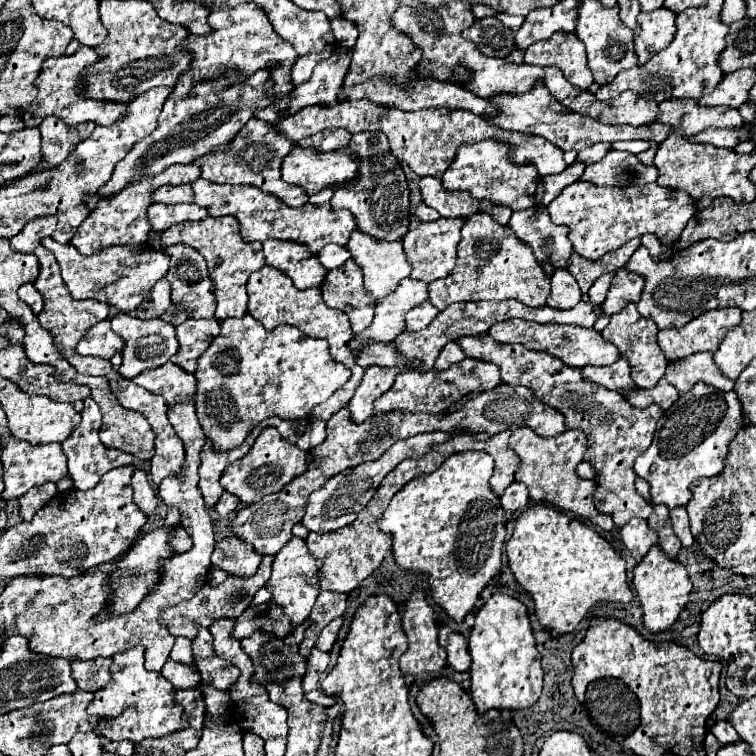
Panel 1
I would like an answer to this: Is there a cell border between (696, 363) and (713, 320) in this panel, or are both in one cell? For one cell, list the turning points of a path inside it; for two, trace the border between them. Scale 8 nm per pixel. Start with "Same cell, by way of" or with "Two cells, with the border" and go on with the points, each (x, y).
Two cells, with the border (668, 361), (675, 361), (681, 358), (686, 358), (691, 354), (696, 354), (704, 351), (709, 351), (713, 353)

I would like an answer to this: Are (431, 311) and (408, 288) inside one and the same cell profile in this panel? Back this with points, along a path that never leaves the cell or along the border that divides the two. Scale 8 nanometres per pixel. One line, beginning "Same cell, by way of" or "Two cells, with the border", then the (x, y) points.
Two cells, with the border (406, 331), (406, 315), (411, 310), (413, 310), (415, 306), (419, 306), (419, 304), (428, 301)

